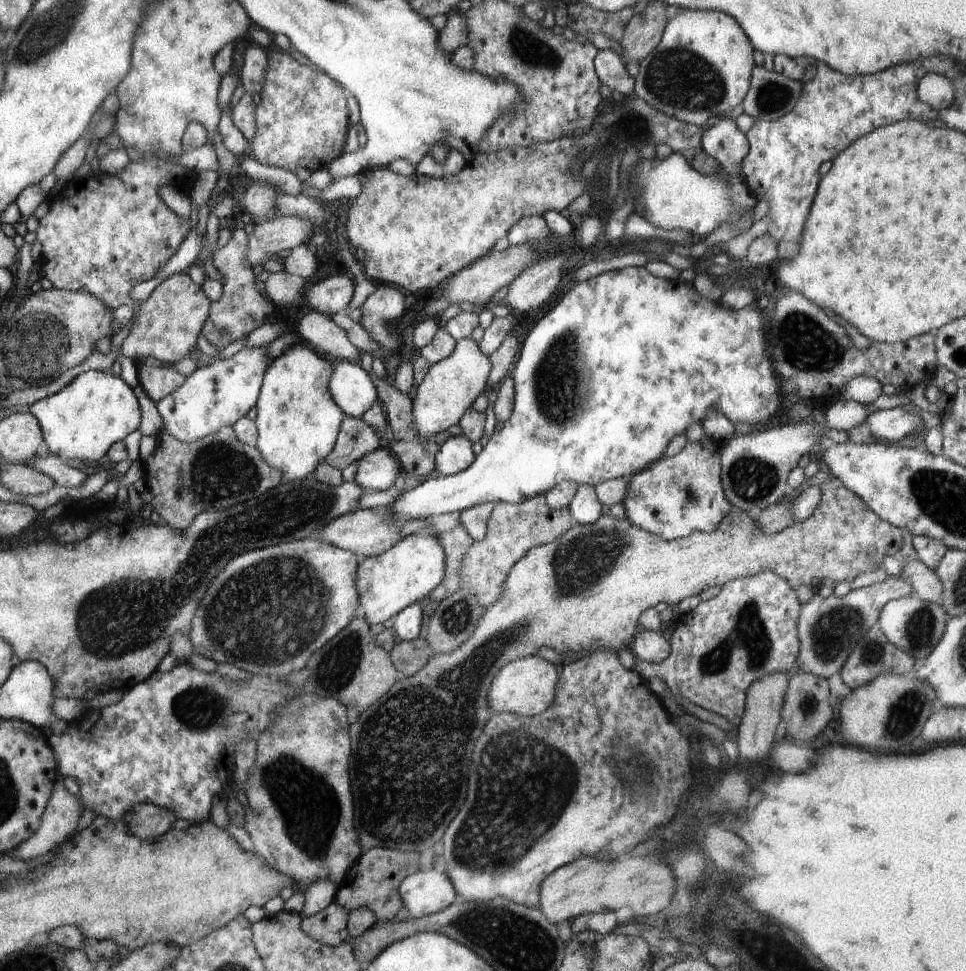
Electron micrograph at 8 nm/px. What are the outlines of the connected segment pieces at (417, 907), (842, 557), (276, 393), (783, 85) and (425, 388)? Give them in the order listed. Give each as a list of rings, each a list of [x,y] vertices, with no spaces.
[[[435,869],[408,876],[400,884],[399,896],[414,918],[441,912],[459,900],[448,876]]]
[[[833,474],[830,480],[821,485],[821,500],[812,516],[804,523],[793,523],[791,527],[787,527],[776,535],[764,535],[756,525],[755,536],[754,516],[738,510],[728,514],[728,517],[724,518],[724,521],[715,532],[696,532],[688,537],[671,542],[661,540],[651,533],[633,526],[627,518],[617,520],[608,515],[601,516],[593,526],[574,524],[573,528],[570,528],[568,532],[560,536],[555,542],[533,547],[531,550],[528,550],[528,553],[519,562],[516,562],[515,566],[512,566],[504,585],[501,587],[499,598],[493,606],[490,606],[482,614],[479,624],[468,640],[453,652],[434,653],[425,663],[425,666],[412,677],[401,676],[387,694],[384,694],[375,704],[372,704],[364,713],[358,716],[356,724],[349,726],[350,740],[352,740],[352,758],[350,758],[350,778],[352,778],[352,782],[350,784],[352,784],[352,802],[354,802],[354,831],[359,837],[360,856],[364,855],[368,850],[377,847],[403,851],[404,853],[424,852],[424,850],[432,848],[436,842],[442,840],[444,830],[448,828],[448,824],[454,820],[454,816],[458,814],[458,810],[464,804],[464,798],[466,798],[466,778],[468,778],[468,768],[470,768],[470,762],[472,762],[472,750],[474,750],[476,740],[482,734],[482,728],[486,726],[486,722],[490,718],[490,712],[492,712],[492,708],[490,708],[490,704],[486,700],[486,692],[488,692],[488,688],[492,685],[496,674],[506,664],[532,657],[544,647],[552,648],[558,653],[567,651],[580,652],[582,650],[590,652],[596,650],[612,652],[629,650],[639,630],[638,618],[645,611],[654,608],[661,602],[666,602],[668,605],[679,604],[685,598],[700,595],[703,590],[711,586],[722,586],[734,578],[748,577],[764,570],[773,571],[783,580],[786,580],[788,585],[794,590],[801,584],[807,584],[810,588],[815,587],[817,589],[824,588],[824,586],[836,587],[840,582],[851,582],[858,574],[875,570],[879,565],[882,565],[881,560],[884,556],[899,553],[903,546],[903,534],[902,530],[880,519],[879,515],[873,512],[862,498],[859,498],[853,491],[847,490],[847,487]]]
[[[304,343],[291,346],[279,358],[270,362],[270,368],[261,384],[261,392],[257,403],[256,418],[257,444],[255,448],[262,461],[275,469],[286,481],[303,482],[312,478],[320,462],[325,461],[336,445],[339,427],[344,419],[344,412],[333,402],[328,391],[329,377],[334,362],[330,358],[318,355]]]
[[[756,65],[749,92],[740,106],[755,120],[776,121],[794,109],[800,94],[801,85],[797,81]]]
[[[466,337],[456,342],[453,354],[449,358],[430,366],[428,374],[412,397],[411,428],[422,440],[428,441],[435,434],[448,431],[451,426],[460,423],[463,415],[472,407],[487,387],[487,379],[491,370],[490,362],[477,343]]]

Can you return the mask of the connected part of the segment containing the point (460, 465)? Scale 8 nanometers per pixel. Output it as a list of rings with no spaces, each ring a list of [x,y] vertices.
[[[464,435],[451,437],[435,457],[436,469],[444,477],[462,473],[475,462],[470,440]]]

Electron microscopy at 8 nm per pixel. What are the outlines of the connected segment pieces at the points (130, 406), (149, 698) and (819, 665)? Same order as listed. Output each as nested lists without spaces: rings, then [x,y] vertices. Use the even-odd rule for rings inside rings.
[[[88,370],[57,394],[29,408],[29,413],[38,420],[50,454],[62,460],[70,458],[87,464],[98,463],[114,444],[124,441],[141,426],[140,404],[133,388],[122,380],[120,374],[114,376],[110,370]]]
[[[178,661],[170,672],[161,673],[156,670],[145,682],[140,682],[136,685],[136,688],[124,692],[124,696],[118,704],[99,710],[88,710],[85,716],[70,725],[70,729],[66,734],[60,734],[60,736],[52,735],[48,738],[47,744],[53,751],[59,775],[64,778],[72,778],[80,787],[80,797],[78,798],[84,810],[94,810],[96,816],[107,820],[118,820],[118,818],[124,818],[124,814],[130,812],[134,806],[150,802],[150,804],[156,804],[156,807],[166,807],[177,818],[192,820],[194,824],[198,824],[210,818],[212,798],[216,794],[224,798],[226,784],[230,784],[232,781],[233,751],[235,747],[246,739],[257,740],[271,723],[273,712],[283,705],[282,702],[290,700],[292,696],[294,696],[294,692],[284,688],[282,684],[278,684],[278,680],[274,680],[274,678],[252,676],[246,682],[233,681],[229,678],[222,678],[217,672],[209,674],[194,670],[189,662]]]
[[[890,577],[882,583],[852,589],[844,597],[833,594],[829,598],[821,598],[816,595],[806,604],[801,604],[797,619],[799,654],[795,663],[796,671],[811,673],[822,679],[839,674],[858,642],[878,624],[880,610],[888,602],[912,594],[912,588],[902,578]]]

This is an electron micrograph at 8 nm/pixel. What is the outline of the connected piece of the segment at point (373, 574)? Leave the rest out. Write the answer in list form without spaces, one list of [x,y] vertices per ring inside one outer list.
[[[422,532],[418,536],[402,538],[393,548],[376,557],[360,560],[355,588],[359,613],[371,627],[399,614],[415,603],[424,604],[428,596],[442,583],[445,574],[445,557],[435,534]]]

